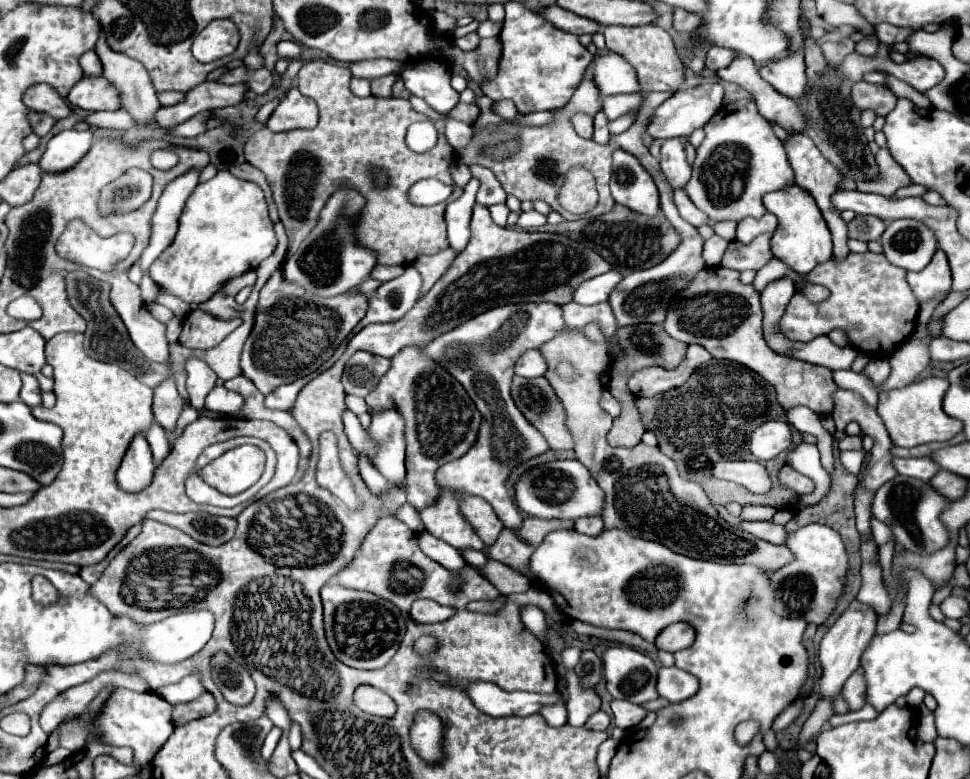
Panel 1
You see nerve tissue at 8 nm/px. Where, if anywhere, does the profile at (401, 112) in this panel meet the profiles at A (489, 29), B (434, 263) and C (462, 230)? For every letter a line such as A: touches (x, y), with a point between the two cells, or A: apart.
A: apart
B: touches (429, 254)
C: touches (444, 217)

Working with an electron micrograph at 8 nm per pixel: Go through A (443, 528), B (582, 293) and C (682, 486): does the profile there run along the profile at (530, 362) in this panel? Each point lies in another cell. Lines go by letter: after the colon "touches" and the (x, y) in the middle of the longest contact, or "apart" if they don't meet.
A: touches (520, 356)
B: apart
C: touches (546, 361)

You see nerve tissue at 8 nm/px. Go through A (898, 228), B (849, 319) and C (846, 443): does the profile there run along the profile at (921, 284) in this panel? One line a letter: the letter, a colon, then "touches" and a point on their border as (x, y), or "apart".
A: touches (926, 265)
B: touches (911, 288)
C: apart

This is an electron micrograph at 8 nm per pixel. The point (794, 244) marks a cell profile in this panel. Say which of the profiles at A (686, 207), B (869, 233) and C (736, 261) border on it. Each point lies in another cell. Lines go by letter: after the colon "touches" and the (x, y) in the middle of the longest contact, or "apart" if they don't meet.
A: apart
B: apart
C: touches (769, 245)

